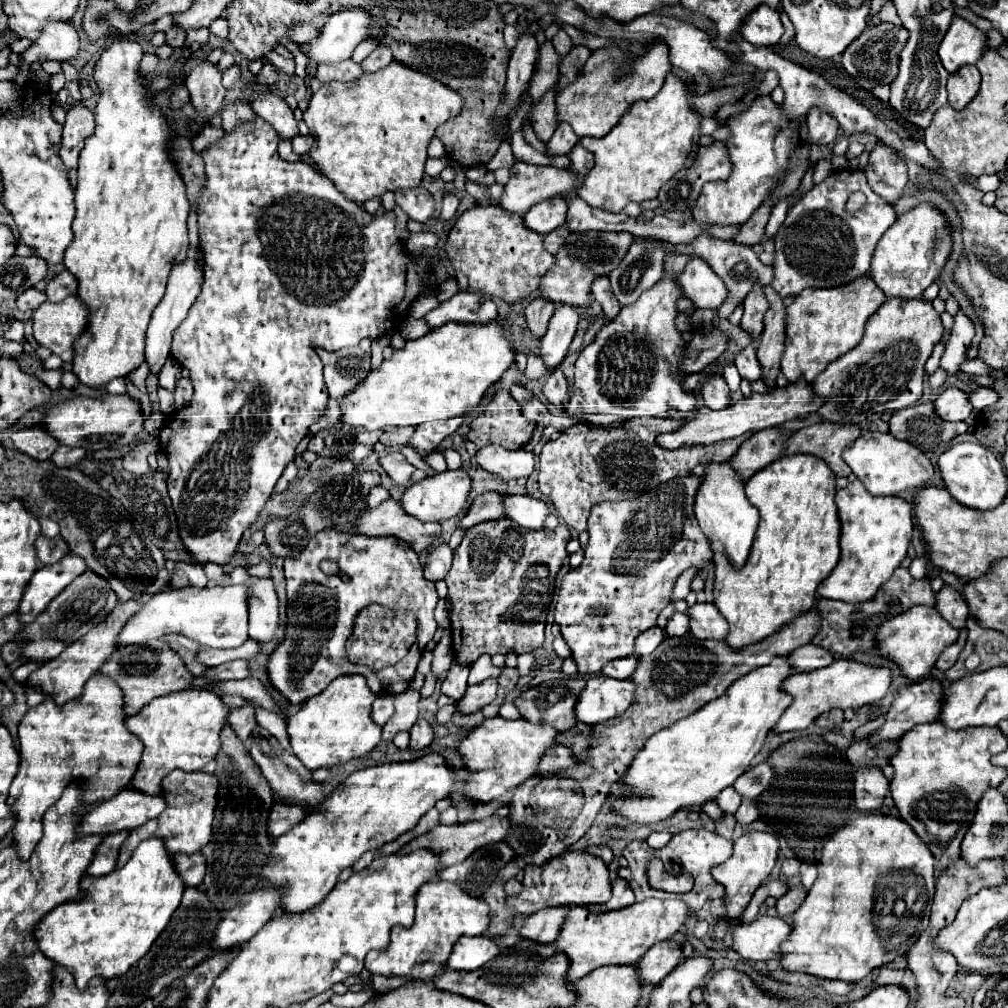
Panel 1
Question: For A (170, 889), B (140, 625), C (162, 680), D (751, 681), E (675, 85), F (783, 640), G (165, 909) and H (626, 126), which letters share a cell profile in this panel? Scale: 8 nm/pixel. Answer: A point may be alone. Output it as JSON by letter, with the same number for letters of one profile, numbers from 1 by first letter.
{"A":1,"B":2,"C":3,"D":4,"E":5,"F":6,"G":1,"H":5}

